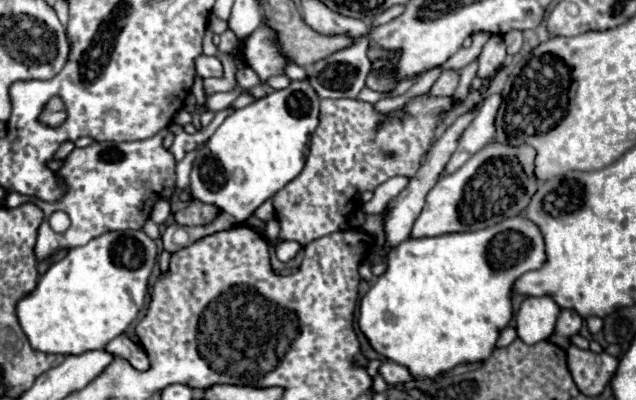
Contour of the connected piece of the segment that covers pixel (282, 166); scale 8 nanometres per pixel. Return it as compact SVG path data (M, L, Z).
M306 78L234 110L196 154L190 176L192 196L216 204L238 222L248 220L262 202L302 172L310 136L318 126L318 104L320 98Z

